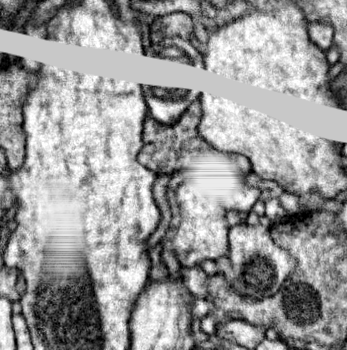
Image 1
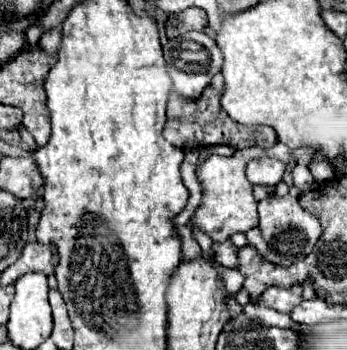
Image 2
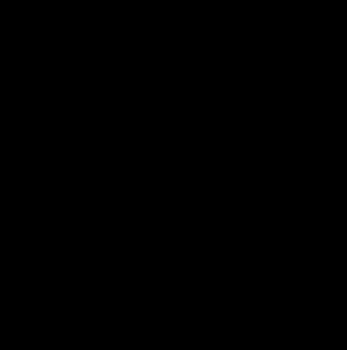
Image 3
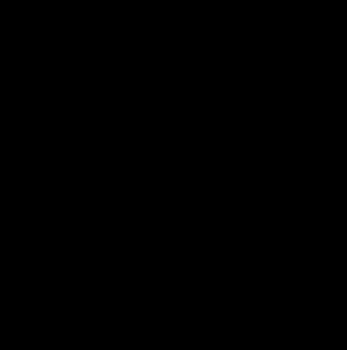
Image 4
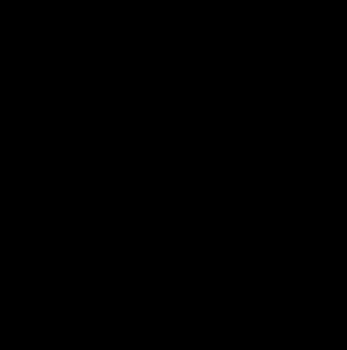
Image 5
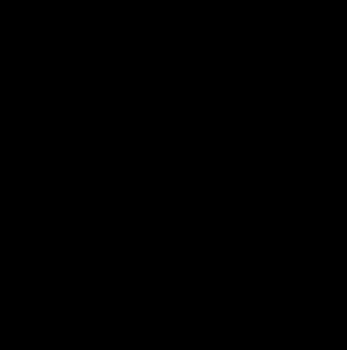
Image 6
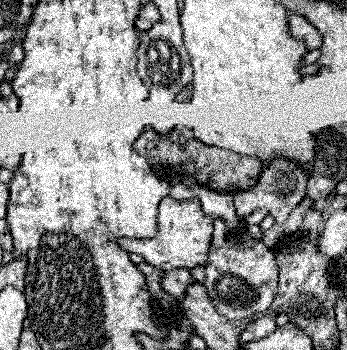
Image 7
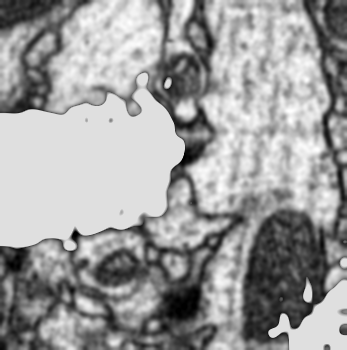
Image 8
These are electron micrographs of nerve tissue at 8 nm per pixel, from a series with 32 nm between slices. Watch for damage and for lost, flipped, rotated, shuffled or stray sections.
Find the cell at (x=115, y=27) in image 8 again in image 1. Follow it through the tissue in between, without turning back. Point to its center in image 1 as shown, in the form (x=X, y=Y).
(x=264, y=79)

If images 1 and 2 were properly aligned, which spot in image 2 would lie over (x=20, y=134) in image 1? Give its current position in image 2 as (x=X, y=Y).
(x=45, y=112)

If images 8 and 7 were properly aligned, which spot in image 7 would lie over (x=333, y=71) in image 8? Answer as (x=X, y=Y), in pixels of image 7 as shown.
(x=12, y=61)

